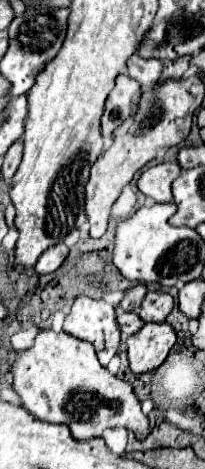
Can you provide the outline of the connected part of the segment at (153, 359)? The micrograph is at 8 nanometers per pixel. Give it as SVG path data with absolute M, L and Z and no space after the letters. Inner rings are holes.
M166 322L144 324L140 332L128 336L128 362L134 374L156 370L168 356L176 342L176 332Z

